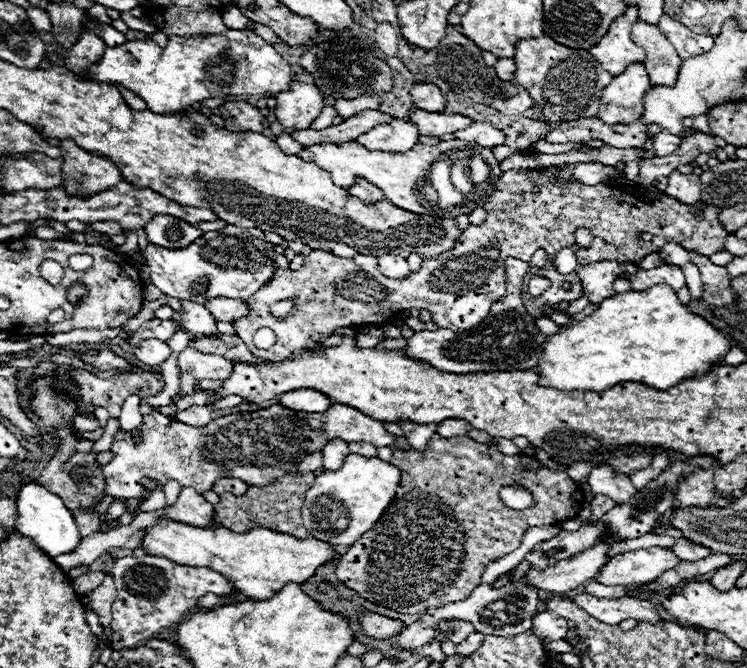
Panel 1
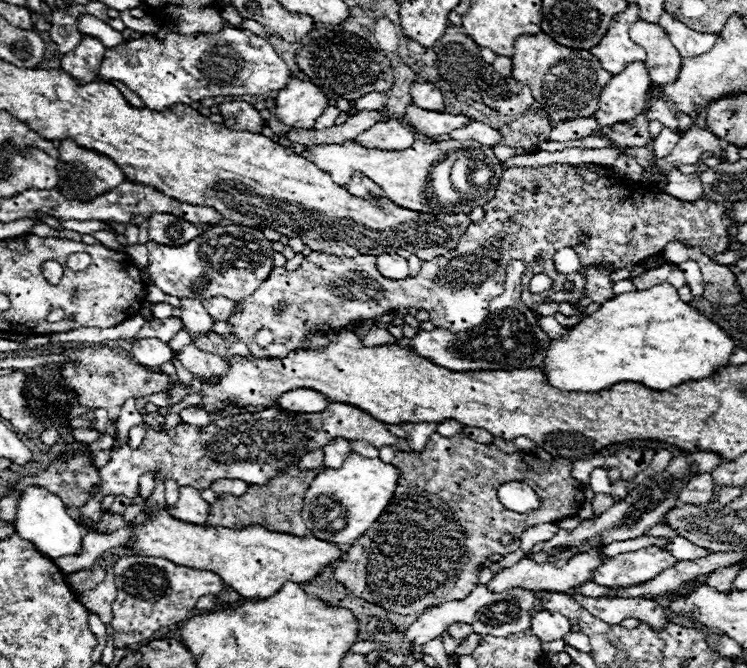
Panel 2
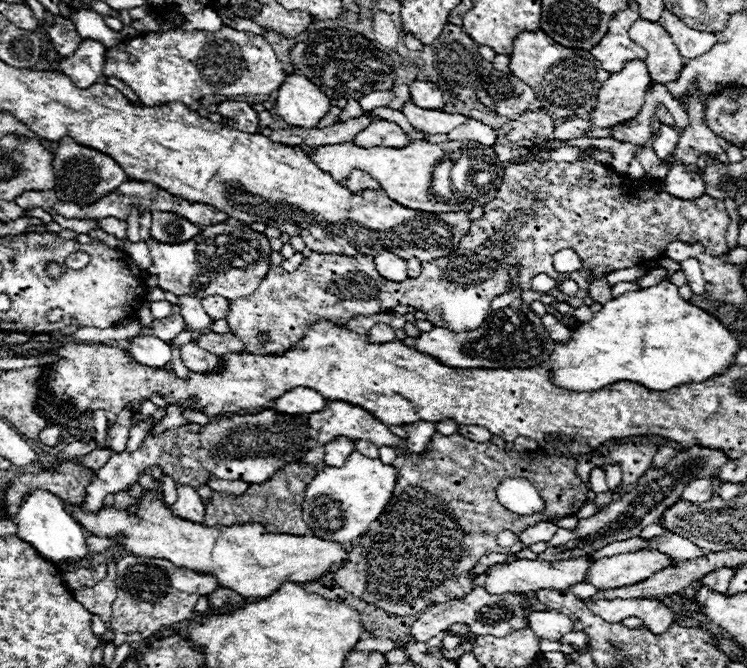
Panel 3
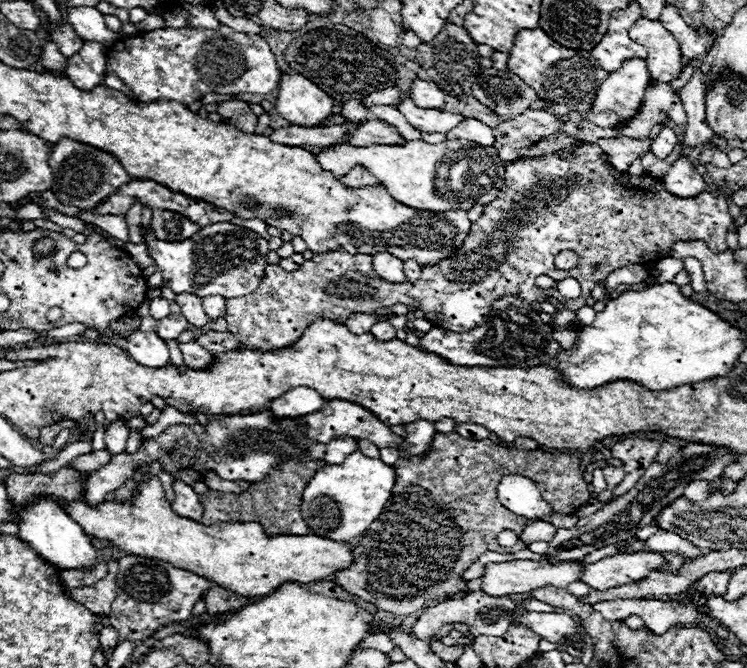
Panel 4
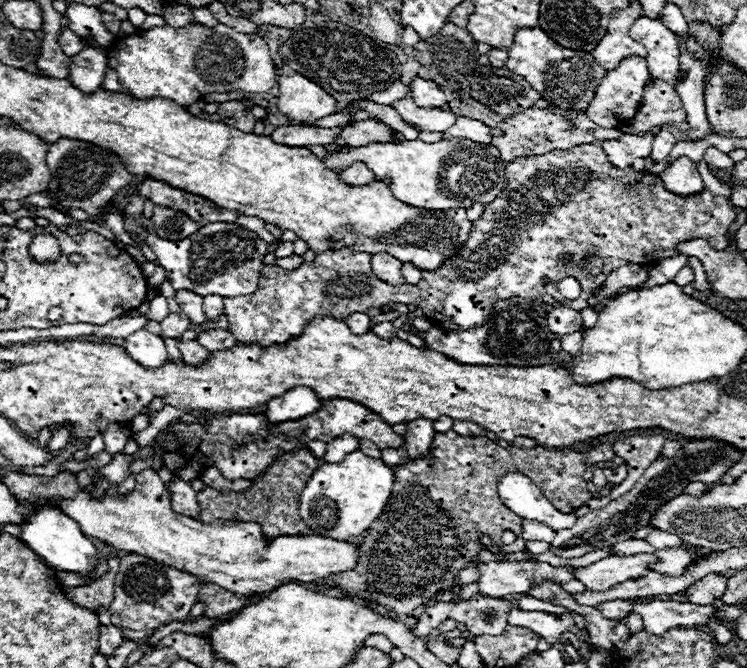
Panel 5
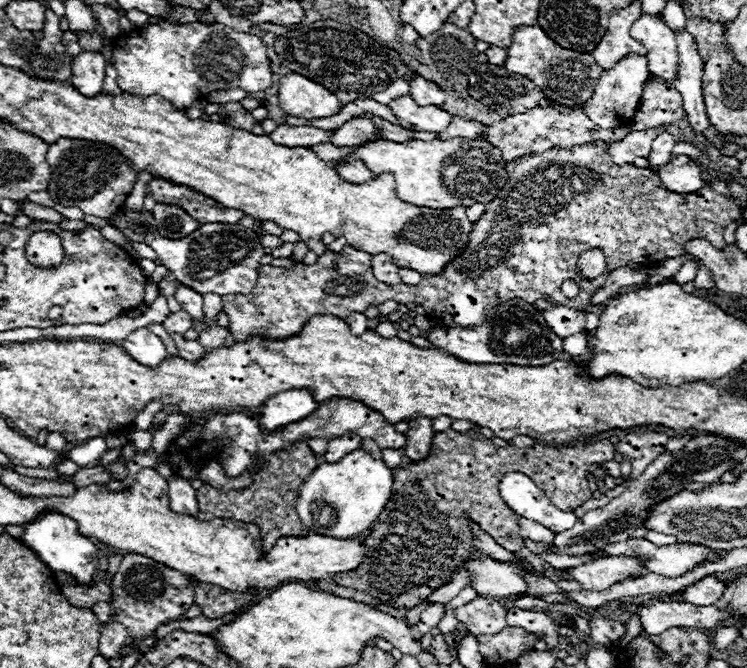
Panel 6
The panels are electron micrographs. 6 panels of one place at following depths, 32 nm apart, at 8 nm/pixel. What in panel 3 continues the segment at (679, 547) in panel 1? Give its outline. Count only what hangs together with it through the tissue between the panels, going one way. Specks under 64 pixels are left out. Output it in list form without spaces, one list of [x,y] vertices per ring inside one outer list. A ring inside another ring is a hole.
[[[662,534],[662,536],[654,536],[650,538],[650,548],[656,548],[660,552],[666,552],[670,556],[674,556],[676,560],[688,560],[688,558],[698,558],[704,552],[694,546],[692,542],[684,540],[678,534]]]

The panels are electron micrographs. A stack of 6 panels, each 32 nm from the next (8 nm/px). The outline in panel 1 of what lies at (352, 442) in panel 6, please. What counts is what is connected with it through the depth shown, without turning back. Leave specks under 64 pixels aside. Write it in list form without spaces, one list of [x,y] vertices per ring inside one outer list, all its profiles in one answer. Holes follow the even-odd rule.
[[[332,440],[330,444],[326,444],[322,448],[322,458],[324,458],[324,470],[334,470],[334,468],[340,468],[344,458],[350,454],[348,450],[348,442],[344,440]]]

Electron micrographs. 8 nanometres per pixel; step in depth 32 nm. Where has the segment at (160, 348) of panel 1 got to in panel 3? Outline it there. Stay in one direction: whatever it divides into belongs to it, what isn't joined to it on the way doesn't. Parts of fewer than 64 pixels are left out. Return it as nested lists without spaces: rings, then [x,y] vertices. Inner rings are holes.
[[[136,334],[130,338],[130,348],[128,354],[142,366],[150,368],[162,368],[170,362],[170,346],[162,342],[156,336],[146,336],[146,334]]]

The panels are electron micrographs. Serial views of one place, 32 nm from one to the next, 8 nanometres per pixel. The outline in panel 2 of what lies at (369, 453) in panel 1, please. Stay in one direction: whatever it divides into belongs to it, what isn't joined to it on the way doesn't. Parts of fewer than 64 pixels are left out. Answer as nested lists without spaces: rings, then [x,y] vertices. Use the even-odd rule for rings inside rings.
[[[364,440],[352,442],[350,448],[352,448],[352,452],[358,452],[358,454],[362,454],[366,458],[378,458],[378,448],[372,446],[372,444],[368,444],[368,442],[364,442]]]

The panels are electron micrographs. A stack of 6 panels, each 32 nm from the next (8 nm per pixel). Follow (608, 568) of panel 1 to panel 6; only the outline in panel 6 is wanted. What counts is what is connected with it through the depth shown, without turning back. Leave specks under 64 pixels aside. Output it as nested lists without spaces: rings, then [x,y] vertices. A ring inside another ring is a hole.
[[[606,556],[598,558],[590,564],[582,564],[576,568],[566,568],[568,580],[580,582],[584,590],[606,590],[630,576],[634,572],[644,572],[642,560],[638,558],[622,558],[622,556]]]

